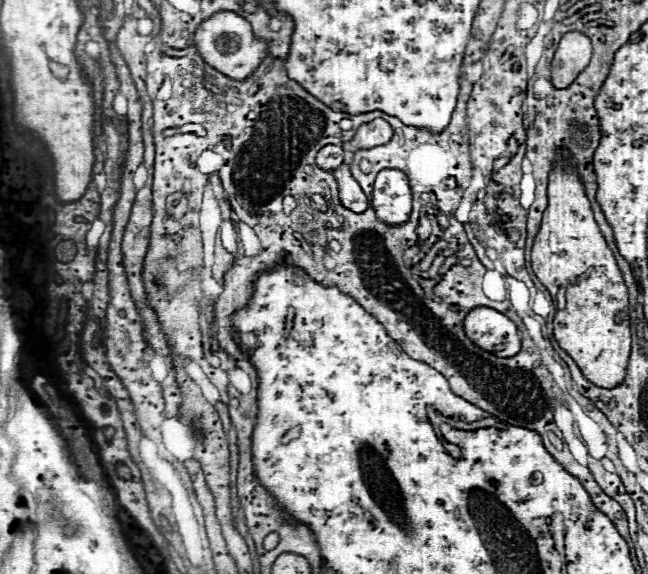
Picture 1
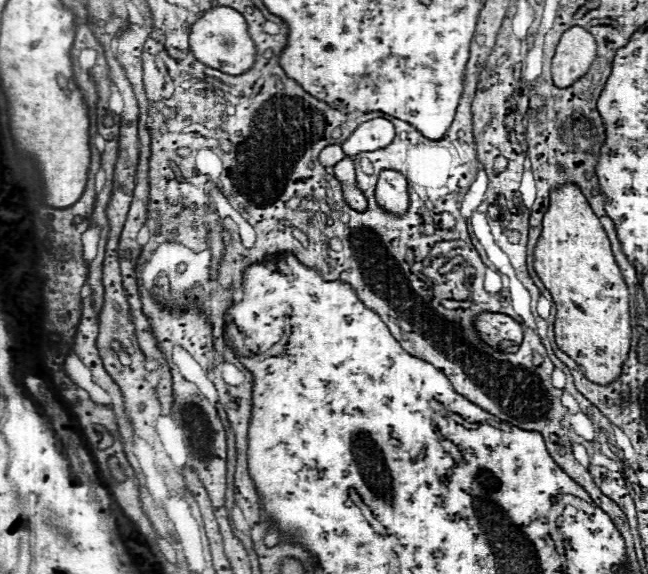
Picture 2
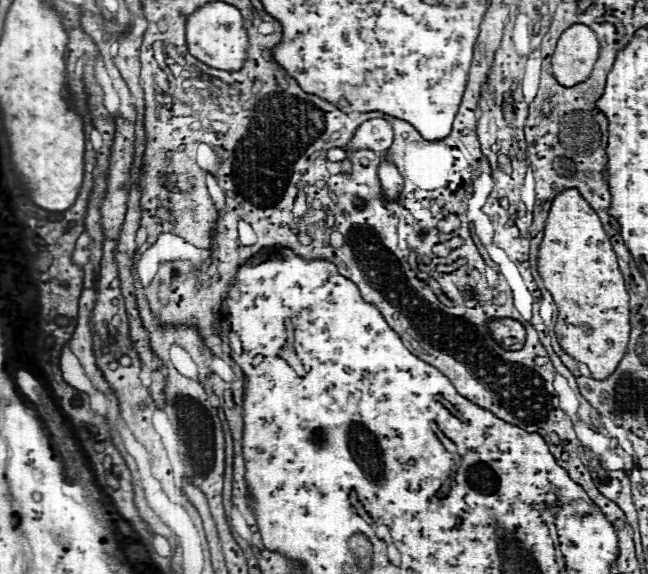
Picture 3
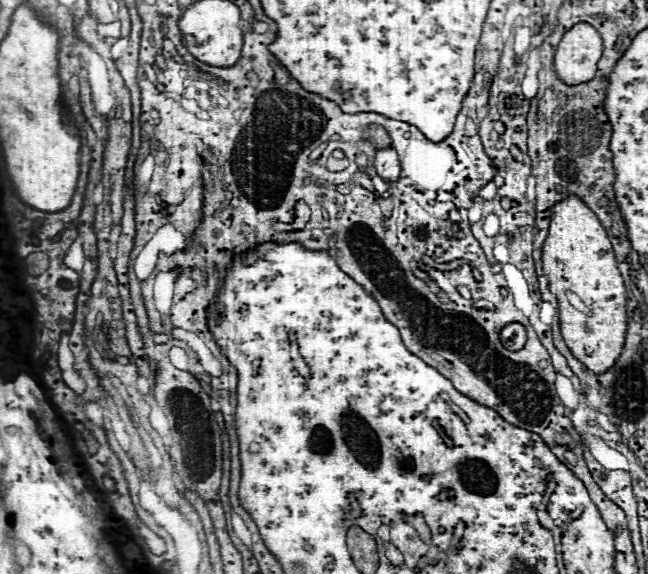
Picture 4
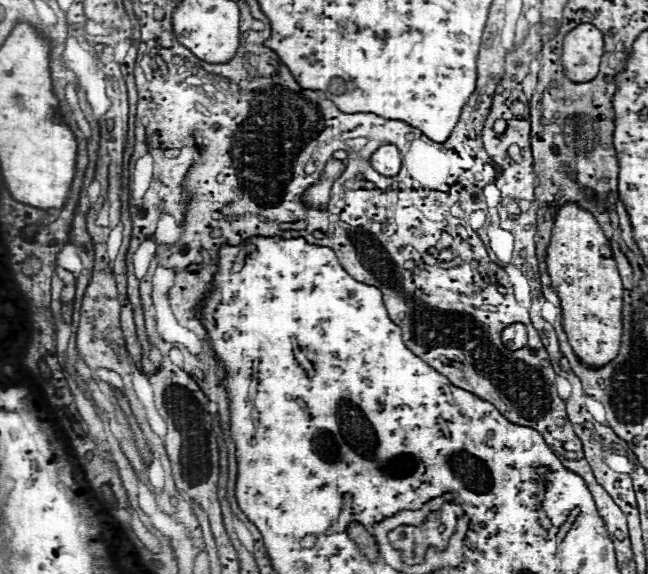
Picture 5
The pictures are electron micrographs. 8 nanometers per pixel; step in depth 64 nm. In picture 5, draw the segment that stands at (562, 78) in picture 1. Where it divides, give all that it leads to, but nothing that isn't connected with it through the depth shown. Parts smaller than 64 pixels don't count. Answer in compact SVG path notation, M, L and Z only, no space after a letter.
M580 24L564 38L562 64L570 80L586 82L598 74L602 52L602 32L592 24Z

